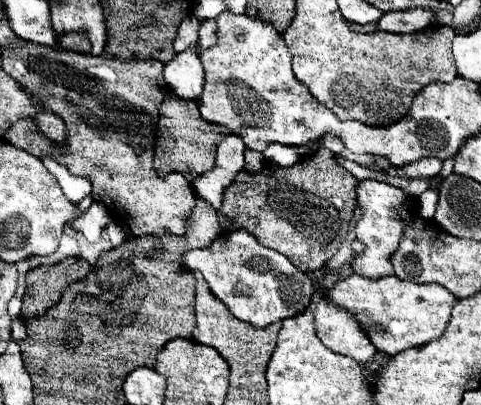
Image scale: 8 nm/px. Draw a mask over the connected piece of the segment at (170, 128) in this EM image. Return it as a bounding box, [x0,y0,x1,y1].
[154,92,230,182]

